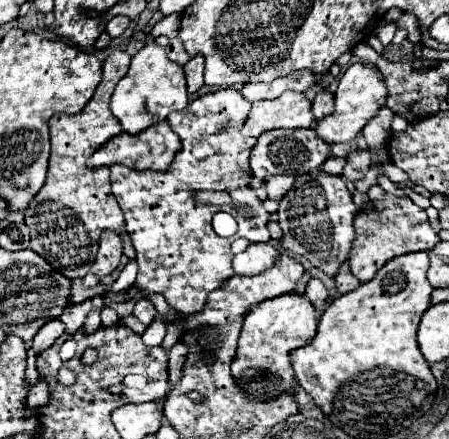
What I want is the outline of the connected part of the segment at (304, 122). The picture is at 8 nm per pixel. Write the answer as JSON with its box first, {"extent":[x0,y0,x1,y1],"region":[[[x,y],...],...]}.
{"extent":[241,91,311,139],"region":[[[287,91],[271,101],[255,101],[241,133],[257,139],[265,131],[301,129],[311,127],[311,123],[311,101],[305,97],[305,93]]]}

